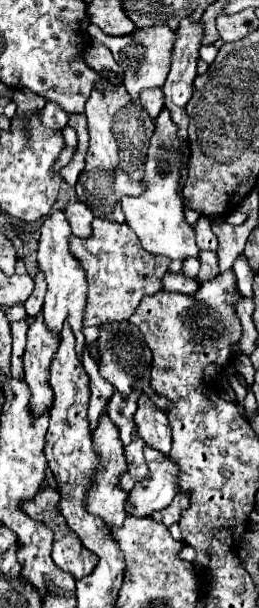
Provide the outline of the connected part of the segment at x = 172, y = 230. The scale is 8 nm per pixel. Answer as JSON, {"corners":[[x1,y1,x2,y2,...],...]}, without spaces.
{"corners":[[167,109,159,113,155,119,155,133,151,137,149,145,149,157,145,165,145,193,141,197,123,197,121,207,127,217,127,225,137,233,141,245,151,255,161,255,167,259,189,259,199,255,199,247,195,243,195,231,183,221,183,205,181,197,177,195,179,185,179,169,181,169,181,157,179,157,179,145,181,141,175,137,175,123,171,121,171,115]]}

